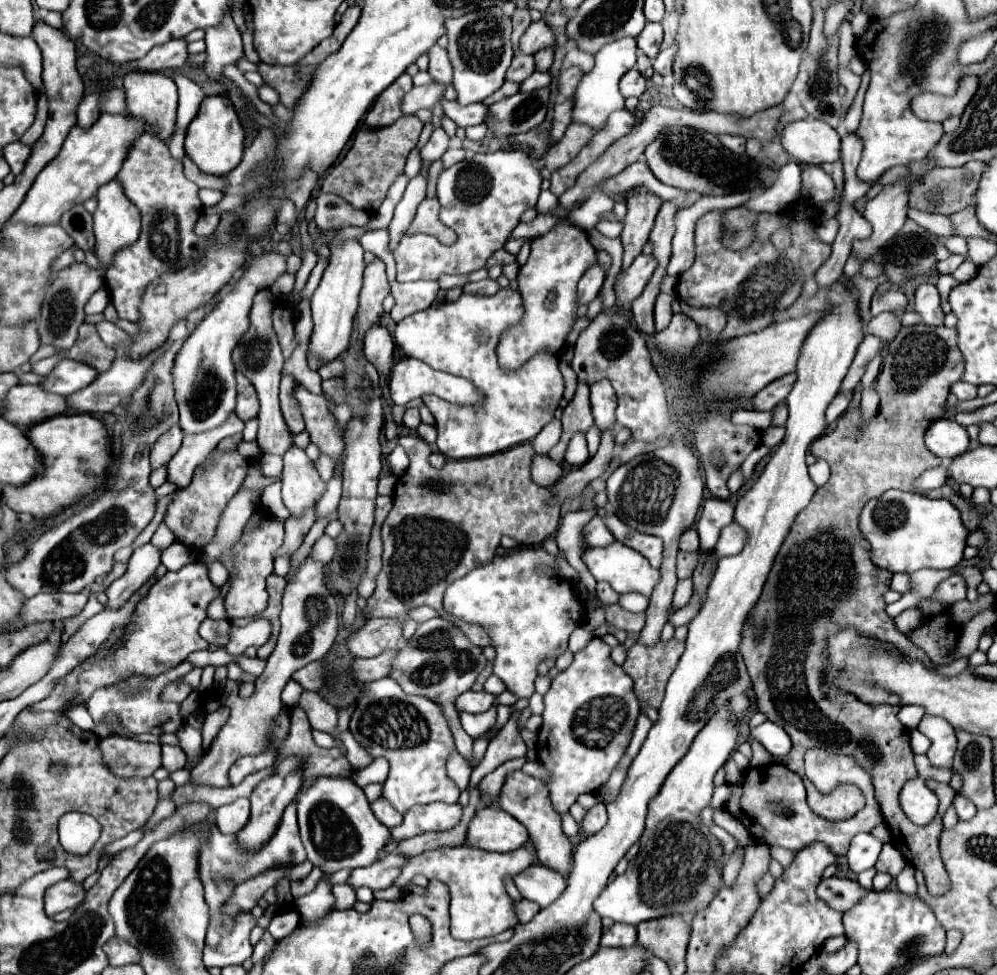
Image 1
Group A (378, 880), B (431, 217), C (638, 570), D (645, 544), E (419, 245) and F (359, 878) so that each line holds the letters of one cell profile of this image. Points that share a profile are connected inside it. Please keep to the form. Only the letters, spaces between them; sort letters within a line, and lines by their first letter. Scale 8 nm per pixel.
A F
B
C
D
E

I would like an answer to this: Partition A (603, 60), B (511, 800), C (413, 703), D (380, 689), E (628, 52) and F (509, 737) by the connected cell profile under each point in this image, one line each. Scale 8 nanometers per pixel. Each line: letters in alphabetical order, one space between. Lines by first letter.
A E
B
C D
F

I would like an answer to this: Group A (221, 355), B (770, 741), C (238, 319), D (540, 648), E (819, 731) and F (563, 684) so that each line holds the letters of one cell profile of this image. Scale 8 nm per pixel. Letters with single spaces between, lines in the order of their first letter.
A C
B
D
E
F

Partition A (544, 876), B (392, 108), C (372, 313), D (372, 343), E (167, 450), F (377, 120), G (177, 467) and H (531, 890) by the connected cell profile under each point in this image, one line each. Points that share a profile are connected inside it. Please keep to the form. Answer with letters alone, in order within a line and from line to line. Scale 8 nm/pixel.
A H
B F
C
D
E
G

